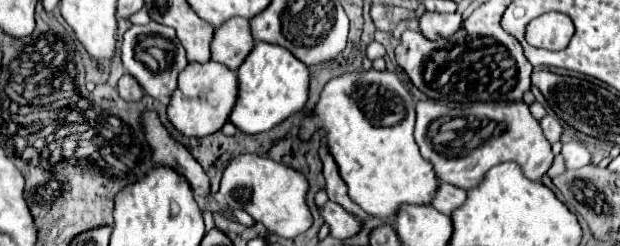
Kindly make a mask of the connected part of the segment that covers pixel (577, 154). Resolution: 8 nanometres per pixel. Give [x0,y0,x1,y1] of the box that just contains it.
[562,142,590,170]

